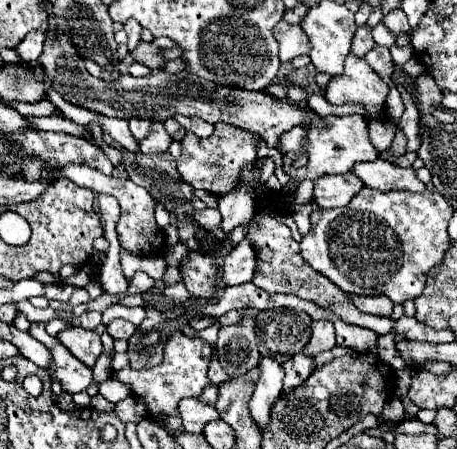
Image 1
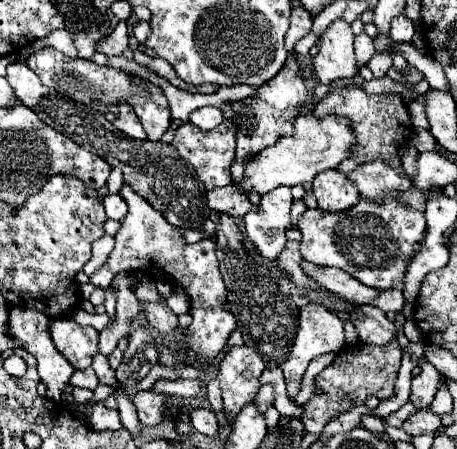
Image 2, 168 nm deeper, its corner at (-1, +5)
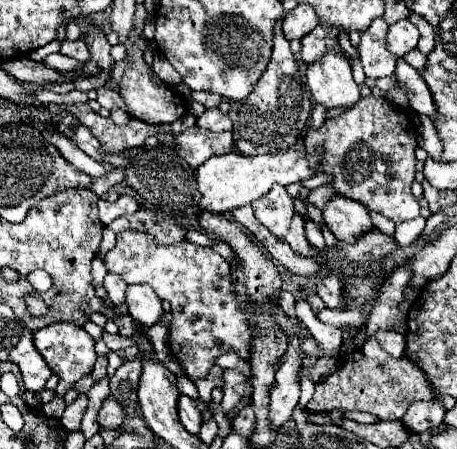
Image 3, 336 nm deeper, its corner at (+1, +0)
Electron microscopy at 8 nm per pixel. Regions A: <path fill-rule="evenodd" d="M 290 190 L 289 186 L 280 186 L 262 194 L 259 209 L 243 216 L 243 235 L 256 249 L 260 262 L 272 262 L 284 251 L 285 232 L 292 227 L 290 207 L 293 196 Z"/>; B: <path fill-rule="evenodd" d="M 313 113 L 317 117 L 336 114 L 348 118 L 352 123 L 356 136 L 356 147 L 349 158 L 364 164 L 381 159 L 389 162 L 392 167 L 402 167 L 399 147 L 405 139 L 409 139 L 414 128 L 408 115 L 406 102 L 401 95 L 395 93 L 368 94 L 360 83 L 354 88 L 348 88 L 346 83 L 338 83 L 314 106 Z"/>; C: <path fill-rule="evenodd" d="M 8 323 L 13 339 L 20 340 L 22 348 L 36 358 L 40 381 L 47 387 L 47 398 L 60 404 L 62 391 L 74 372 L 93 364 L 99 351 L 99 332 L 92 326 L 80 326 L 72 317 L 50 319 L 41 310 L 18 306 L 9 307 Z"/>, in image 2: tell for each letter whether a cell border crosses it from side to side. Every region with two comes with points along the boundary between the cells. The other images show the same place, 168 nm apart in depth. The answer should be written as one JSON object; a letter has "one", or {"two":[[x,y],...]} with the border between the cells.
{"A":"one","B":"one","C":{"two":[[51,319],[48,322],[48,330],[52,343],[77,369]]}}

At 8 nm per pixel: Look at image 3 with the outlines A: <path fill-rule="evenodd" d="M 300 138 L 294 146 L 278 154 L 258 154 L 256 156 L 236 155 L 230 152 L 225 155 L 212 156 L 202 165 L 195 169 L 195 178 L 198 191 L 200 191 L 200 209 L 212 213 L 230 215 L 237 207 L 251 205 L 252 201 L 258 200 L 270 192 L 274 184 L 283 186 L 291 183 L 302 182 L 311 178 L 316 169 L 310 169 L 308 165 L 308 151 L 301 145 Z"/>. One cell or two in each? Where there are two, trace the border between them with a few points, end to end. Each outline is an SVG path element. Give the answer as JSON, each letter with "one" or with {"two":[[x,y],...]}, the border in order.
{"A":"one"}

